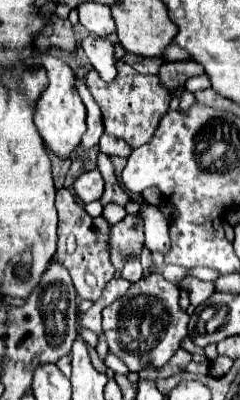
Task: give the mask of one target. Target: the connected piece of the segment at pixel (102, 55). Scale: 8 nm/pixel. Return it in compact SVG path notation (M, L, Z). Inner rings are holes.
M86 37L82 41L82 49L90 61L90 65L98 71L104 81L112 81L116 77L116 57L114 57L114 43L102 37Z

